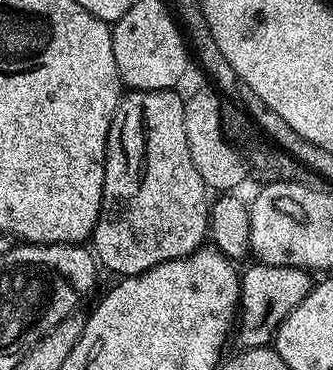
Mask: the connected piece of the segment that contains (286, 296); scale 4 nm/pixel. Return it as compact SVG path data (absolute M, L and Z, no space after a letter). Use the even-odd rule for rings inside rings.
M250 262L246 271L239 275L241 289L241 305L235 320L235 343L241 349L268 347L274 342L277 326L285 320L287 313L311 293L315 282L314 276L301 267L287 265L267 265L266 263Z

